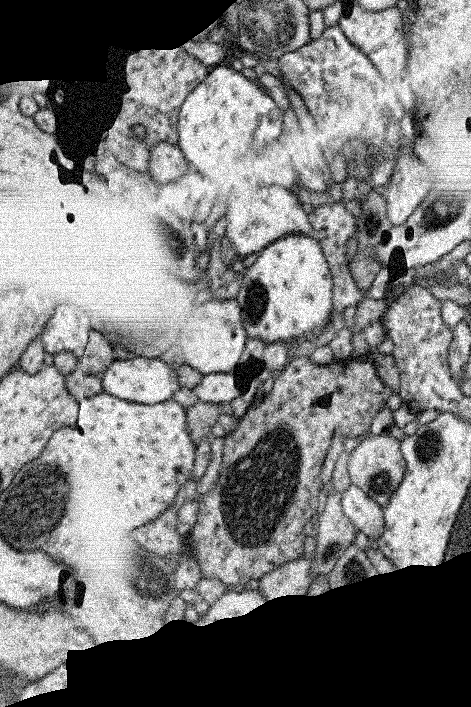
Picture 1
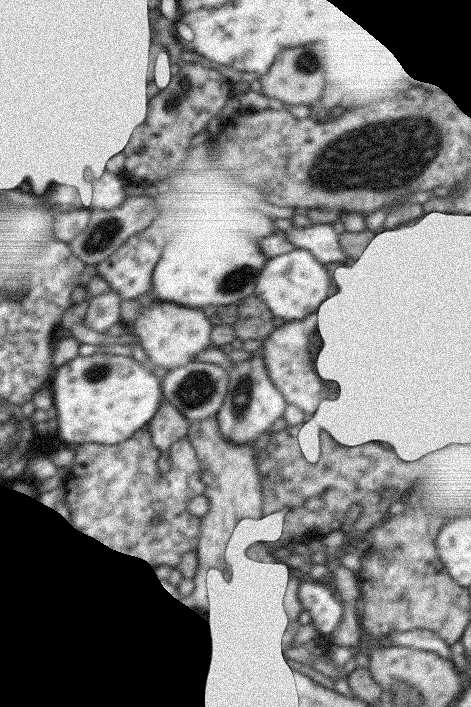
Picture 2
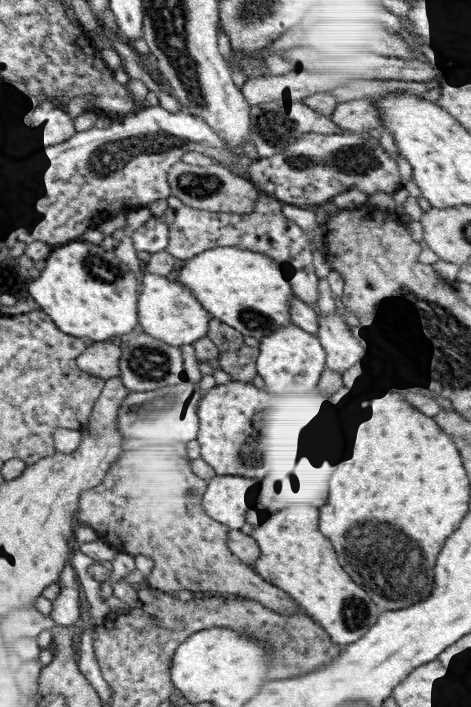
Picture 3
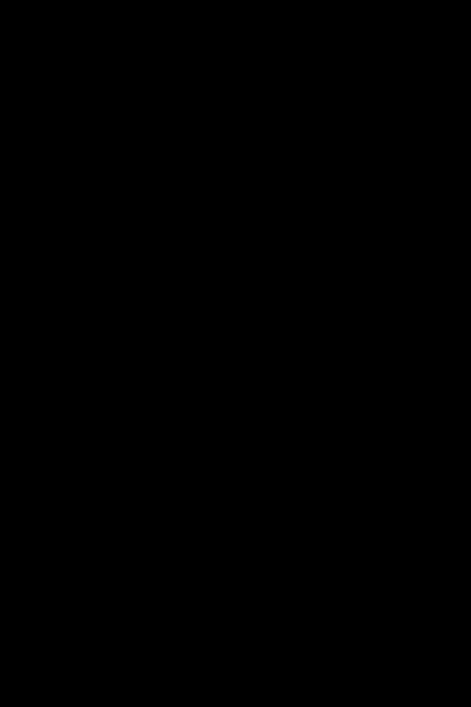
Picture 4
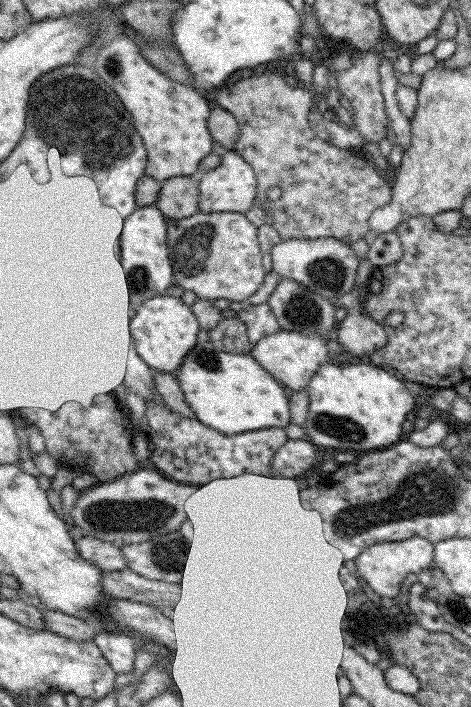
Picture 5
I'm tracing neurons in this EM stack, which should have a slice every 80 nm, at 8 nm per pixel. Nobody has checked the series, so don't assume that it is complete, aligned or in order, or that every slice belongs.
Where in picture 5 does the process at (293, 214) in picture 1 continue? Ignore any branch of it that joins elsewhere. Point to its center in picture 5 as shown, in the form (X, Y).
(292, 357)

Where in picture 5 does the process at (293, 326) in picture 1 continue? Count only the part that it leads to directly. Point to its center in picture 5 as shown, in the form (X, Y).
(232, 392)

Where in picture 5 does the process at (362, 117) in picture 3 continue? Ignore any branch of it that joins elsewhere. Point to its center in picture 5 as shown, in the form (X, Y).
(108, 556)

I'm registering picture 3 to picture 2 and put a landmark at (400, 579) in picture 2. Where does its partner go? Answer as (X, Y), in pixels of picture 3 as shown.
(134, 637)

